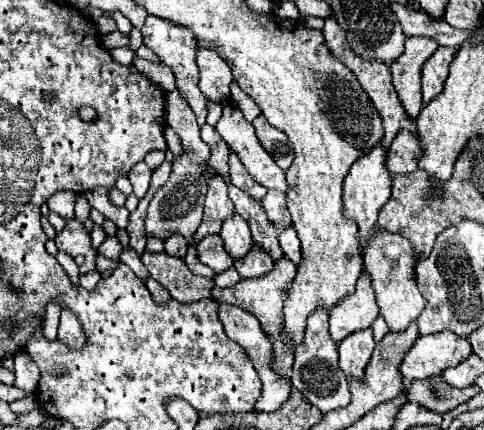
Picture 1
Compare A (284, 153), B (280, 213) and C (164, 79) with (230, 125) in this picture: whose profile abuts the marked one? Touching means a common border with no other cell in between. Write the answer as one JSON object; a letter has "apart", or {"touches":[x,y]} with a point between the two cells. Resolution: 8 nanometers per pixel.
{"A":{"touches":[265,149]},"B":{"touches":[276,190]},"C":"apart"}

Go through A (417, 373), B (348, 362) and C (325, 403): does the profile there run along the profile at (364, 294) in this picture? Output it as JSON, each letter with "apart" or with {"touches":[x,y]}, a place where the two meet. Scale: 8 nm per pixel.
{"A":"apart","B":{"touches":[353,333]},"C":{"touches":[329,332]}}

